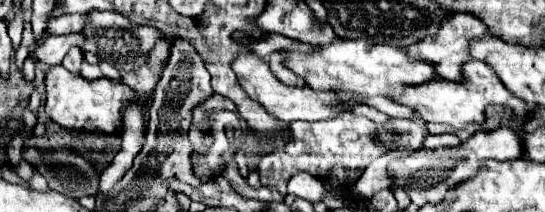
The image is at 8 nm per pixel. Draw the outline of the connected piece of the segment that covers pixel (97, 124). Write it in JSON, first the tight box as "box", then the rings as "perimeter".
{"box":[46,65,138,131],"perimeter":[[[56,65],[46,71],[46,113],[48,117],[68,129],[86,129],[86,131],[118,131],[122,119],[122,105],[128,105],[138,93],[124,83],[114,83],[108,77],[94,81],[84,79],[80,73],[70,73],[66,67]]]}

